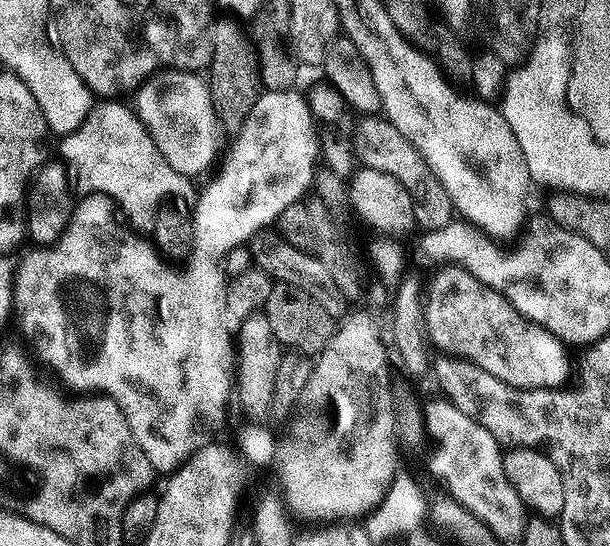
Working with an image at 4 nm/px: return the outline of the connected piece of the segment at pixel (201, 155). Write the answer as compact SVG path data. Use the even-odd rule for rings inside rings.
M165 70L154 75L135 93L135 113L145 124L152 147L175 171L197 178L213 164L217 147L221 144L221 132L217 129L217 108L214 89L204 75L196 72Z

